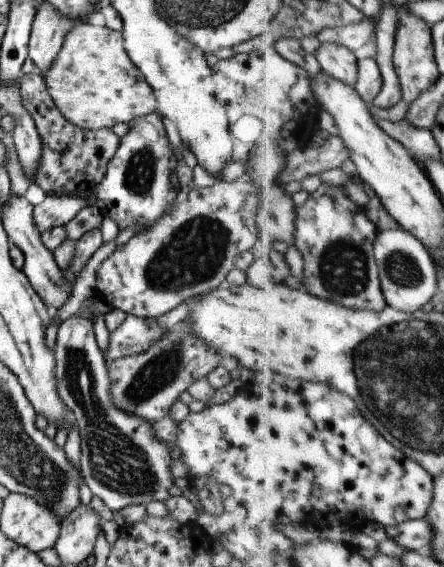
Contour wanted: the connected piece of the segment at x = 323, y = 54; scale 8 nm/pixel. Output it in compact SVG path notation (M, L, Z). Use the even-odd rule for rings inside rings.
M325 42L325 44L320 44L314 56L322 71L349 86L357 86L358 60L349 48L335 42Z

